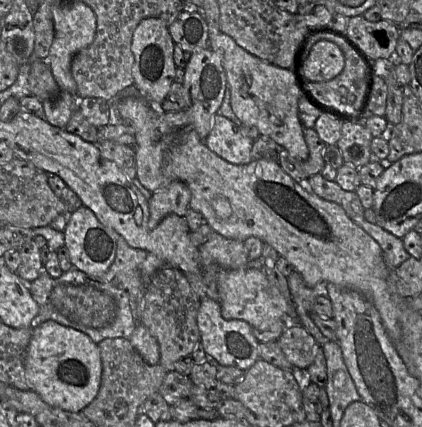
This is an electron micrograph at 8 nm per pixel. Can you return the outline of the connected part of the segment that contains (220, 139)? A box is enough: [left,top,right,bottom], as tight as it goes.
[204,113,254,165]

